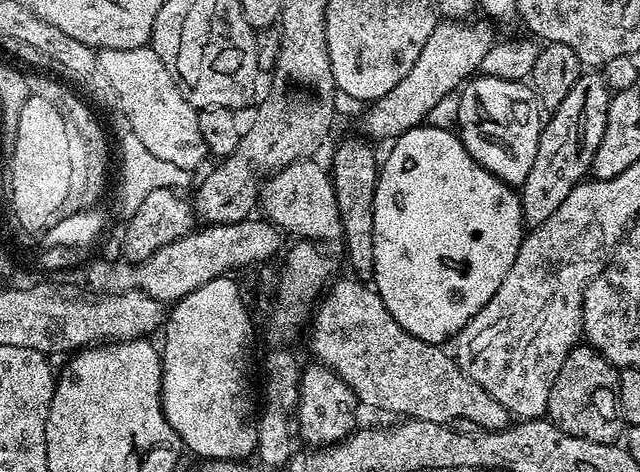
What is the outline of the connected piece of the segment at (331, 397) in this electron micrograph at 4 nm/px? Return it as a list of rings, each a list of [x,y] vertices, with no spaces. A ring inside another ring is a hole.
[[[313,363],[301,370],[300,384],[298,386],[298,408],[296,410],[296,429],[302,432],[302,437],[310,447],[333,447],[345,441],[359,428],[358,409],[360,402],[357,394],[352,391],[350,384],[339,377],[329,365],[325,363]]]

